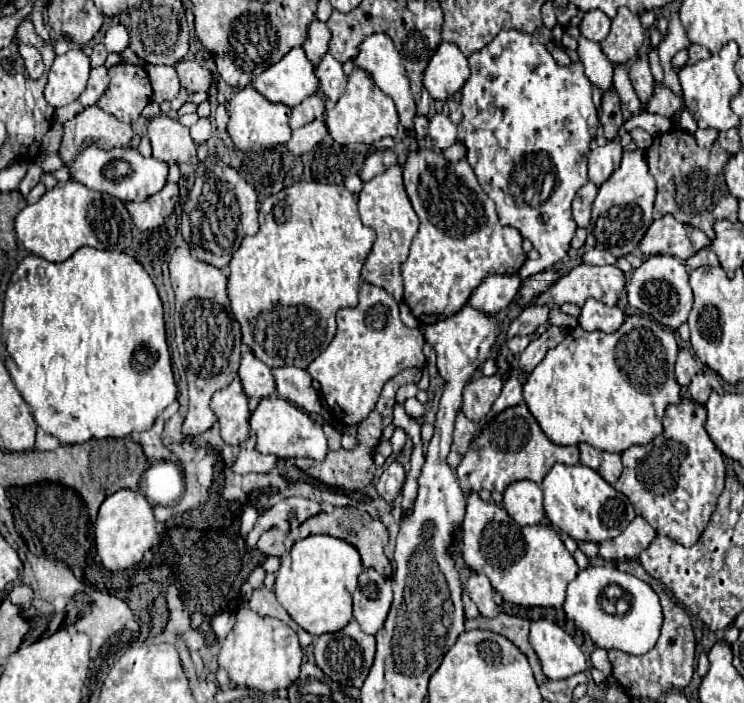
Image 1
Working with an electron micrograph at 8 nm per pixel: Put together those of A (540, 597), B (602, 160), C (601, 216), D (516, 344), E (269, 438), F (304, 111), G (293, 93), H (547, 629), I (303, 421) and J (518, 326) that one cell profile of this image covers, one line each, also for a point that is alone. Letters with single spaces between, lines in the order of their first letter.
A
B
C
D
E I
F
G
H
J

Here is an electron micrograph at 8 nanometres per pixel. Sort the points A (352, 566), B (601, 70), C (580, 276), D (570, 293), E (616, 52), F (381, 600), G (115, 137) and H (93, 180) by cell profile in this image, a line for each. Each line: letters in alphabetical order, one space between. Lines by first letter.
A
B
C D
E
F
G
H

